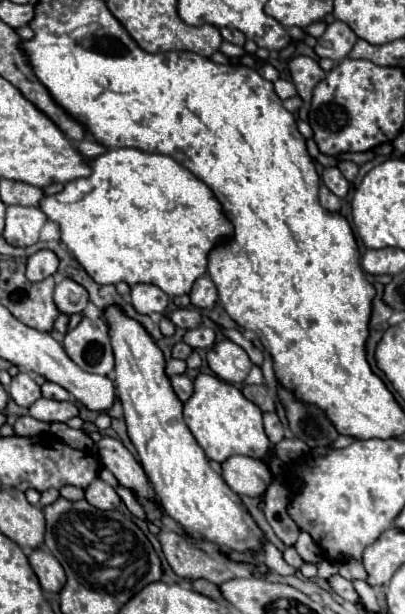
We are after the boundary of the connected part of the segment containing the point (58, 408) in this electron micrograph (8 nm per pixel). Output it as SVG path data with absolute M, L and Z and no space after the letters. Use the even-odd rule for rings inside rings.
M37 399L31 407L29 407L29 415L35 417L37 421L47 421L47 423L55 423L55 421L69 421L73 417L79 415L79 409L73 401L55 401L55 399Z

